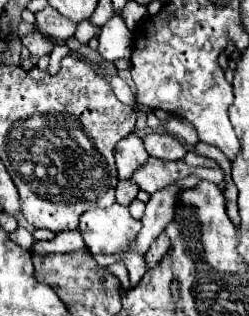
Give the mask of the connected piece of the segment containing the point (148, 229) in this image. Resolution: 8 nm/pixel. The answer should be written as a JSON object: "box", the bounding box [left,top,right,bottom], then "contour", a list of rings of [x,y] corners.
{"box":[117,176,197,264],"contour":[[[189,176],[189,178],[183,178],[183,180],[179,180],[179,182],[171,184],[171,186],[155,192],[155,194],[151,196],[151,200],[147,202],[147,210],[145,210],[145,214],[143,214],[143,218],[141,218],[143,228],[139,230],[137,238],[131,242],[131,246],[129,246],[127,250],[117,252],[117,258],[119,258],[117,262],[125,264],[125,262],[123,262],[123,256],[125,256],[125,254],[145,256],[147,250],[149,250],[149,246],[151,246],[151,242],[165,230],[167,222],[171,222],[171,218],[173,218],[173,206],[175,206],[175,198],[177,198],[175,194],[177,194],[183,186],[193,188],[195,184],[197,184],[197,178]]]}

